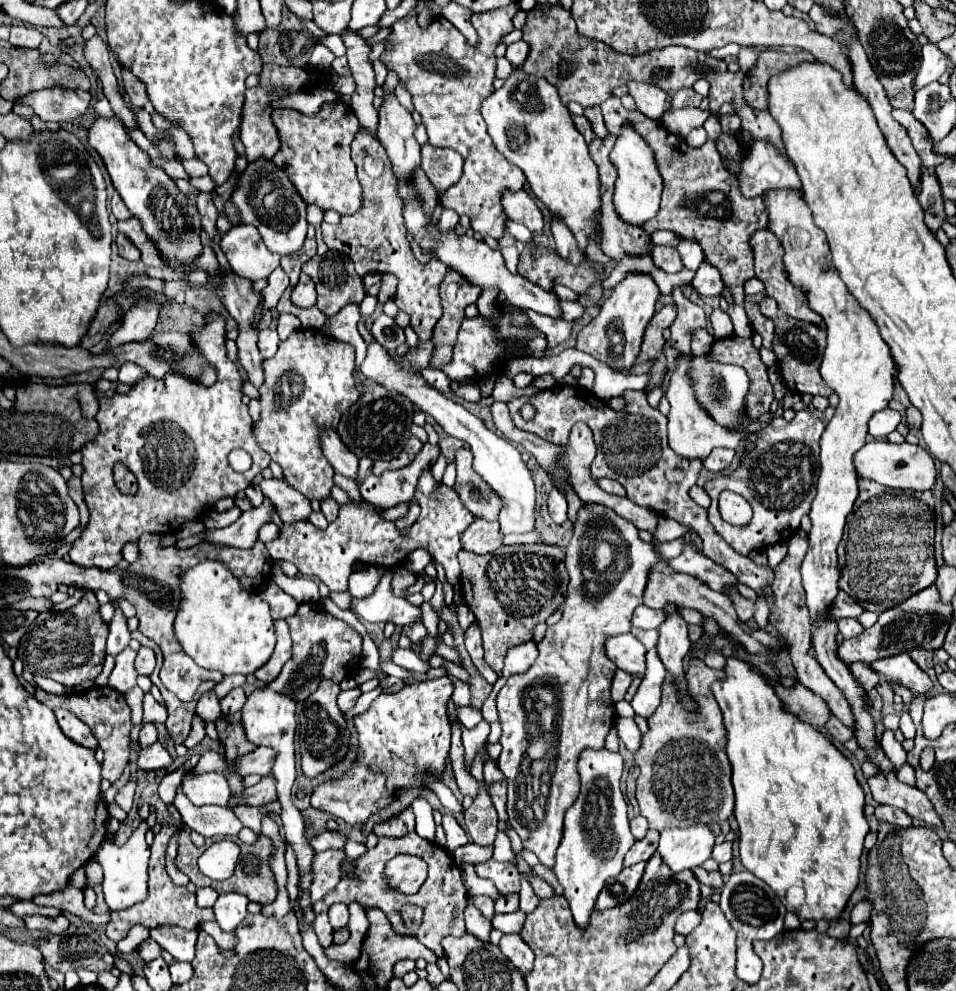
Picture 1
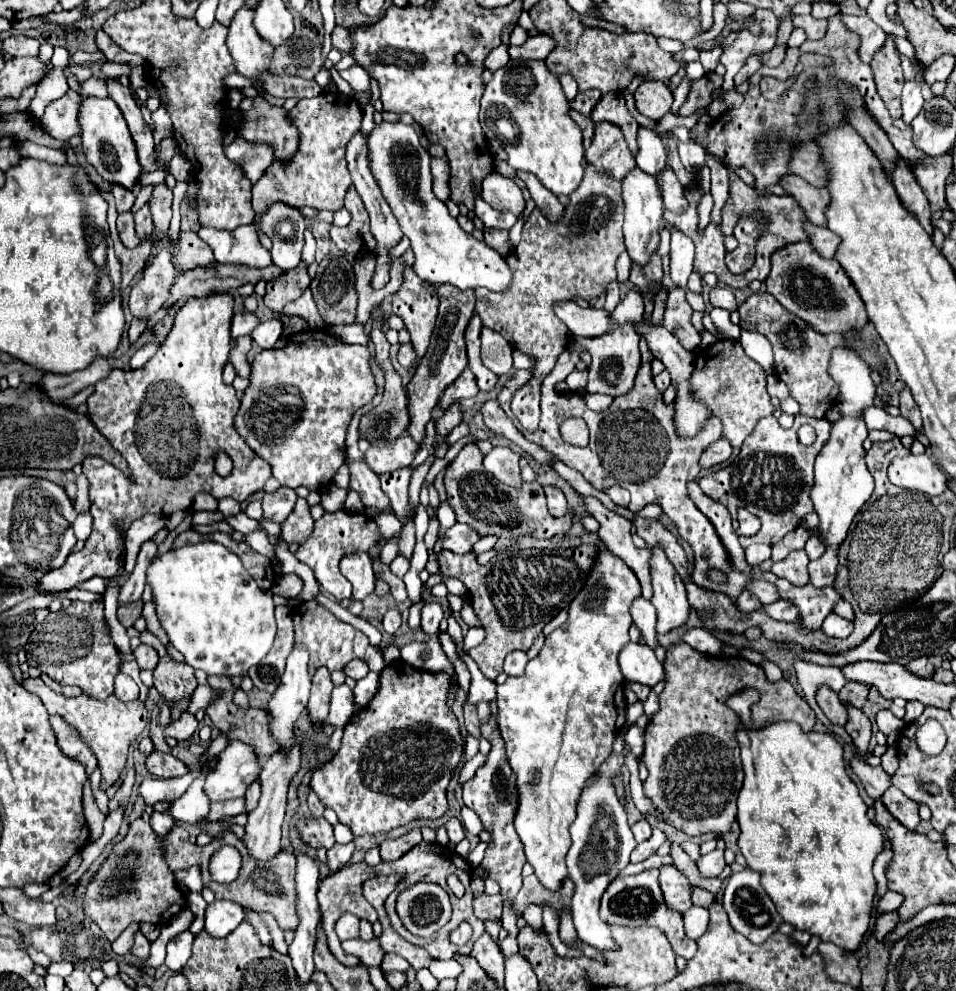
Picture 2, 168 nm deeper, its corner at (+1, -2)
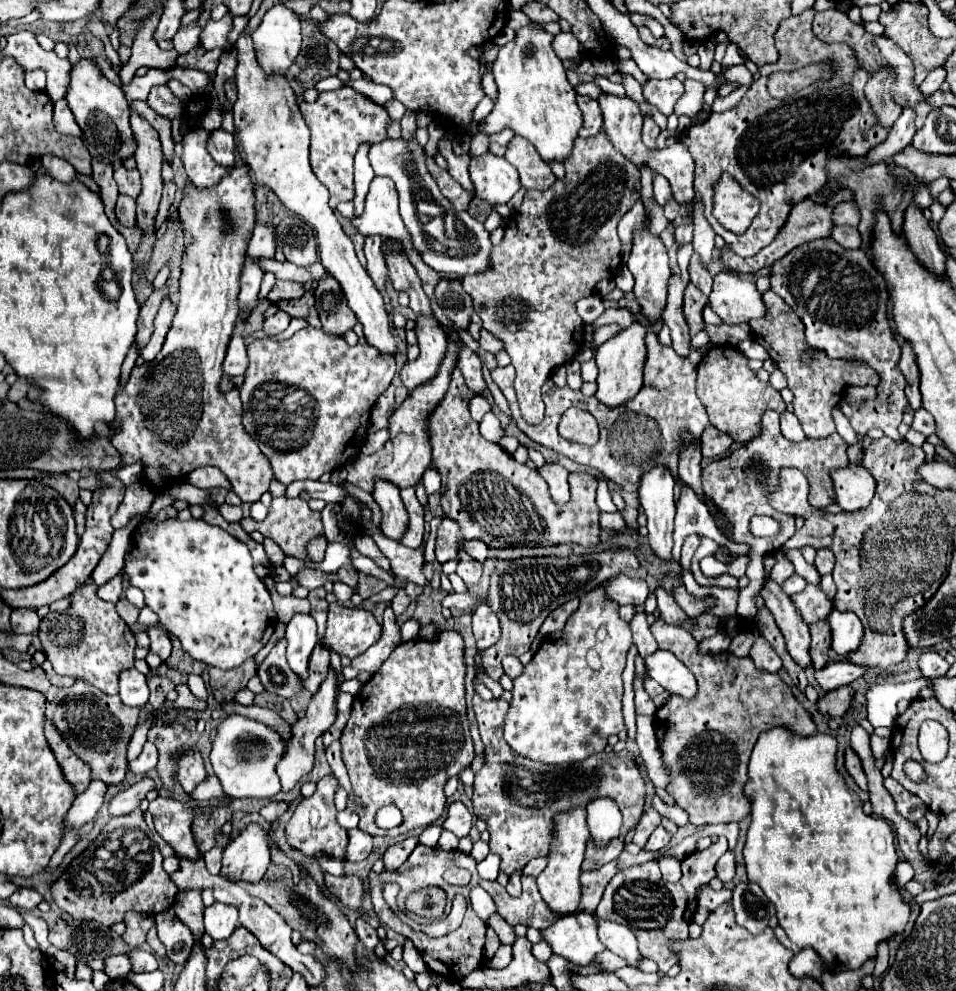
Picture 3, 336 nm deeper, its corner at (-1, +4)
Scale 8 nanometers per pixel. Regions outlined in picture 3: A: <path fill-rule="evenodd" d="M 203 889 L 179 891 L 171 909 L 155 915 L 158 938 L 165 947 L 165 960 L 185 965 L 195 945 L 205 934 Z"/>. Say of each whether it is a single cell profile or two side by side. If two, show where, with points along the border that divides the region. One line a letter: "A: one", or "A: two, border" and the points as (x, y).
A: two, border (172, 907), (174, 914), (189, 927), (195, 944)

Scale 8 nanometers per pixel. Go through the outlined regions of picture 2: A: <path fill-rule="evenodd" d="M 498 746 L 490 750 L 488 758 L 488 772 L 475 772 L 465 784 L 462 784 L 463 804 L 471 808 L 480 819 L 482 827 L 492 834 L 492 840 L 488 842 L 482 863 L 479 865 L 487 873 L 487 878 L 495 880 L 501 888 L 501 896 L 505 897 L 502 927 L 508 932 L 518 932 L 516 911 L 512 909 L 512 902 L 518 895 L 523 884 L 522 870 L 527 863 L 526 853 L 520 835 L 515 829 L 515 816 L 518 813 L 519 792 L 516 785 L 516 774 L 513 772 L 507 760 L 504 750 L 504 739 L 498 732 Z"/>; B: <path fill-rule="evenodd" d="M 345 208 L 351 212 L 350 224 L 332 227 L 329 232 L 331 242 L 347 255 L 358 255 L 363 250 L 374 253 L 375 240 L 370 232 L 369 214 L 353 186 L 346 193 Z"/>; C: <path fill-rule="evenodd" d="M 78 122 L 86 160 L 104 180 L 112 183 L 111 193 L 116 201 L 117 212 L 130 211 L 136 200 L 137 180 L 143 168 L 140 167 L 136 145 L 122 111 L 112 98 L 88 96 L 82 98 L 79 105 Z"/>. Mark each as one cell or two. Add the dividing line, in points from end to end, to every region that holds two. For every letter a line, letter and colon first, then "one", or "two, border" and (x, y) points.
A: one
B: one
C: two, border (112, 183), (117, 182), (136, 190)

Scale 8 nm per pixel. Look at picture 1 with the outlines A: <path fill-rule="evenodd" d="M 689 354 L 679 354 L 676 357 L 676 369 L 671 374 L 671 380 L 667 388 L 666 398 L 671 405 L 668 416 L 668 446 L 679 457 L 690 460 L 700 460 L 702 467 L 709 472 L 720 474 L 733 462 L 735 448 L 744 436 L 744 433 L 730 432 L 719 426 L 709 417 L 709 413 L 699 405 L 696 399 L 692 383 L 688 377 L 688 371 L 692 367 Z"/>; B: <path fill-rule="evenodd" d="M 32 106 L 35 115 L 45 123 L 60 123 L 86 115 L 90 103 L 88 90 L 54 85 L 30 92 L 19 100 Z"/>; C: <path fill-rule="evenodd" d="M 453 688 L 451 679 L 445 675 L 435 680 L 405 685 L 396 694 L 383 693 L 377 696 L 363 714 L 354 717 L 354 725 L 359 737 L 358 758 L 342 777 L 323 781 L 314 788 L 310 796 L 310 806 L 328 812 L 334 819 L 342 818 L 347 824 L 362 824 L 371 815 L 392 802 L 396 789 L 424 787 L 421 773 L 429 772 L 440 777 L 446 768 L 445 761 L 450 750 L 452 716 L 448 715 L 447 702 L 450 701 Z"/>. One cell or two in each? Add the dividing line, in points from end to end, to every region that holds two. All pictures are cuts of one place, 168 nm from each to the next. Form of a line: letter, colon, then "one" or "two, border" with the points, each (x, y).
A: two, border (734, 449), (718, 446), (702, 462)
B: one
C: one

